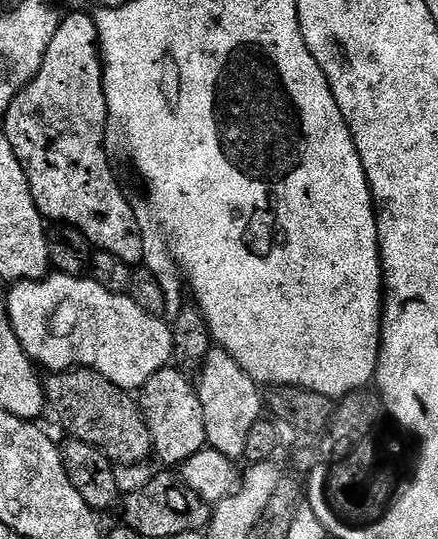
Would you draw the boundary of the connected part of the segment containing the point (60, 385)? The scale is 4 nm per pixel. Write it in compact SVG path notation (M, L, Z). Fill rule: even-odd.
M86 368L53 372L43 382L49 410L60 415L67 434L83 439L115 465L136 465L151 458L154 450L139 404L131 394L107 378Z

